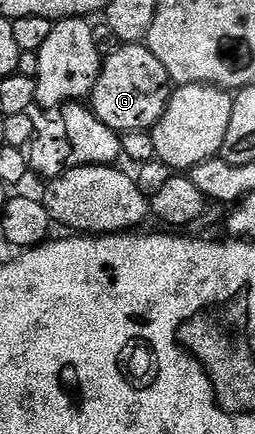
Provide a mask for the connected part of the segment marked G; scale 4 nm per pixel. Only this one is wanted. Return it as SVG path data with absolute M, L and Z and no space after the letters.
M128 43L114 47L103 58L98 80L93 93L88 97L88 103L96 117L116 132L150 131L160 121L171 94L172 84L168 73L164 65L156 61L150 48L142 43Z

